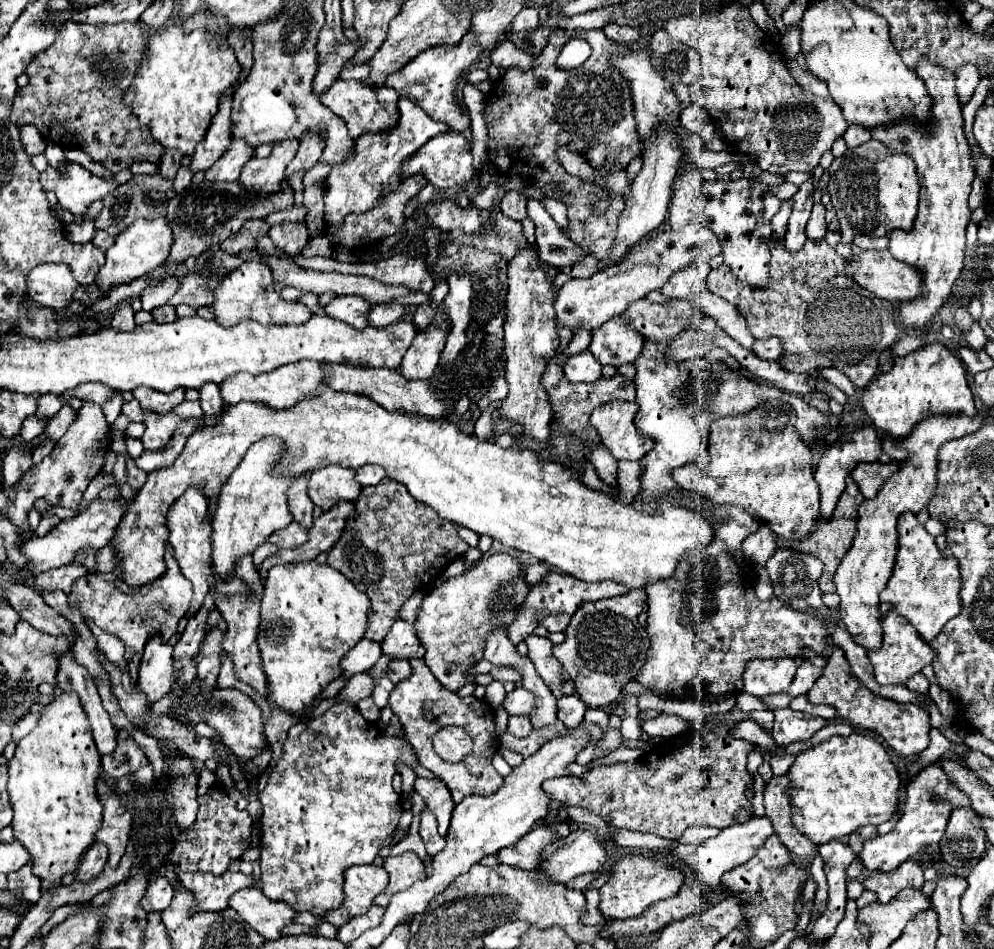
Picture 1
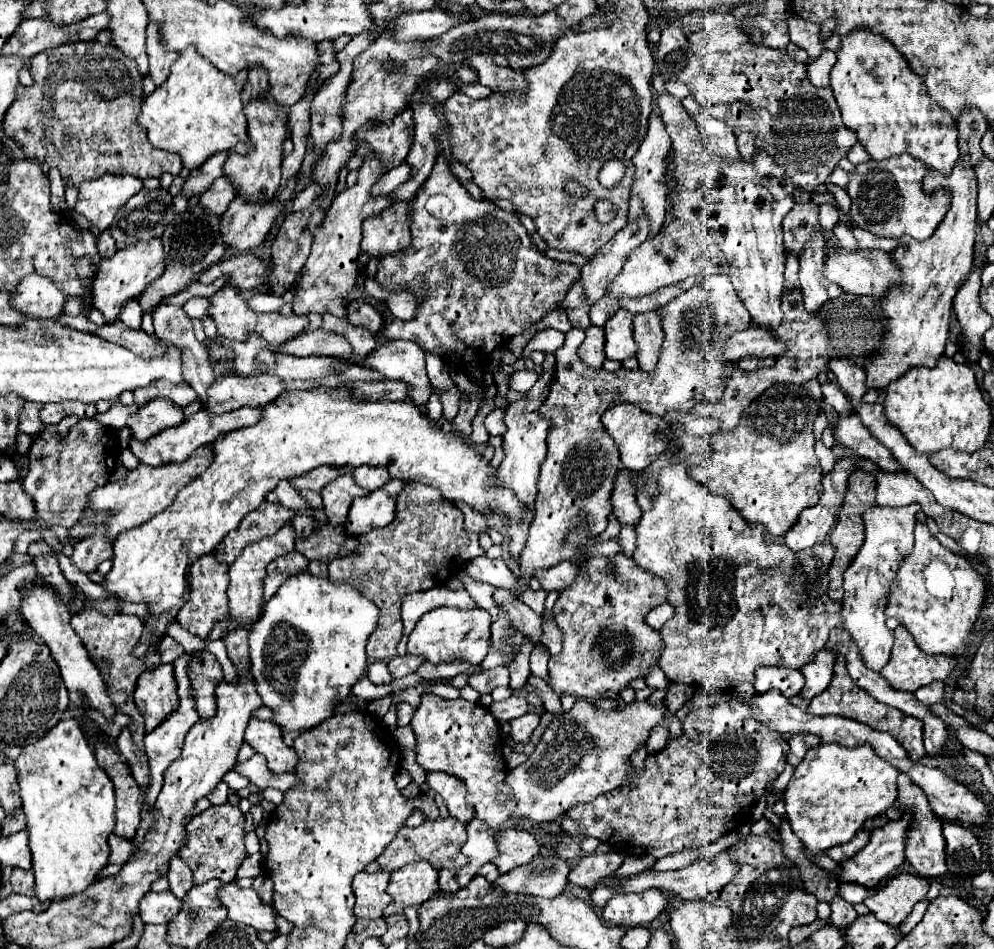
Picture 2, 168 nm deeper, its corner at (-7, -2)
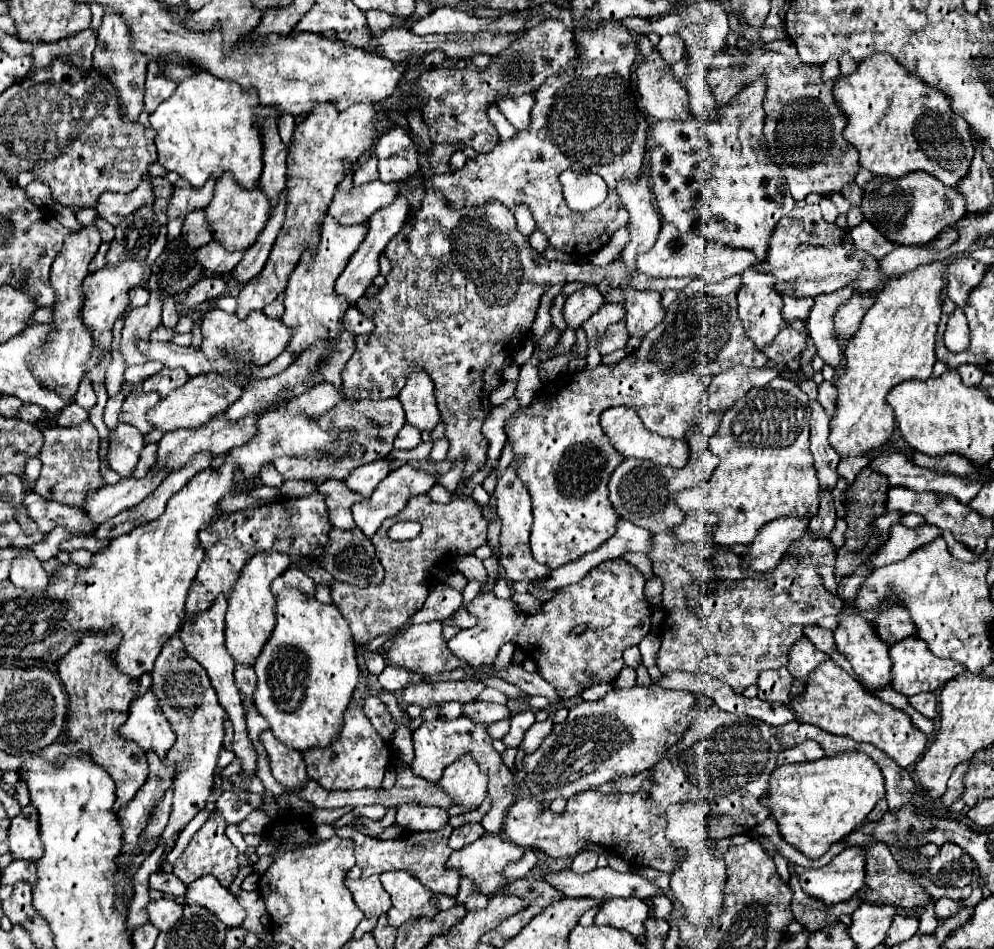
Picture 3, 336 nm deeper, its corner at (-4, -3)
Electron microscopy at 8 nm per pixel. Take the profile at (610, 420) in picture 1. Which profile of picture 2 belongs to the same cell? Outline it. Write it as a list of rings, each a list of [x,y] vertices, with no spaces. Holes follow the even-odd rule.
[[[621,403],[621,405],[611,407],[609,411],[603,413],[601,423],[603,423],[605,431],[613,437],[613,441],[615,441],[615,445],[619,449],[619,455],[621,455],[621,463],[629,471],[645,469],[651,461],[655,461],[655,457],[659,453],[663,453],[667,449],[667,441],[659,439],[655,435],[657,431],[665,429],[665,421],[661,417],[653,417],[653,415],[641,411],[639,407],[635,407],[631,403]]]

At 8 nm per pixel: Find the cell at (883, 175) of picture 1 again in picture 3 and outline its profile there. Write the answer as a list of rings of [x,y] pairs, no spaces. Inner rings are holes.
[[[912,172],[904,178],[880,178],[868,182],[864,190],[864,218],[872,222],[890,242],[900,246],[918,246],[934,240],[944,228],[954,226],[966,216],[966,200],[954,188],[936,182],[924,172]]]

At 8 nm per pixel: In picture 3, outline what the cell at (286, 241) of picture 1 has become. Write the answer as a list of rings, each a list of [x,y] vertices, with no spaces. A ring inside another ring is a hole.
[[[326,102],[318,104],[308,114],[308,118],[296,126],[286,160],[288,206],[284,228],[276,238],[264,270],[254,276],[238,296],[236,316],[240,320],[244,320],[248,312],[262,310],[266,304],[276,300],[276,296],[286,290],[288,276],[296,268],[304,246],[316,246],[316,234],[320,234],[320,222],[324,222],[328,202],[332,202],[336,186],[346,176],[346,162],[356,162],[364,150],[370,150],[374,146],[376,116],[378,114],[374,110],[374,104],[356,104],[344,112],[338,112],[334,104]]]

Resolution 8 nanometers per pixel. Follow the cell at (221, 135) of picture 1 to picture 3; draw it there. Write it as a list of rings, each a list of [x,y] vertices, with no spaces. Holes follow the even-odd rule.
[[[178,178],[178,182],[174,184],[174,192],[166,214],[168,218],[184,218],[192,210],[206,208],[212,200],[212,194],[214,194],[214,178],[210,178],[200,190],[192,188],[186,180]]]

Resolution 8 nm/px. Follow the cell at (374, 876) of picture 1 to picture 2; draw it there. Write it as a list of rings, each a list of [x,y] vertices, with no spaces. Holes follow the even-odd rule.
[[[361,871],[353,879],[353,893],[357,897],[355,917],[357,923],[353,927],[355,933],[361,933],[371,919],[381,917],[381,911],[391,903],[391,895],[387,893],[389,873],[365,873]]]

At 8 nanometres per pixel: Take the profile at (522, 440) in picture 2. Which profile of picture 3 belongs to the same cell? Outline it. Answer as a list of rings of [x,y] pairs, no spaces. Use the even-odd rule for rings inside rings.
[[[510,464],[510,468],[506,470],[506,474],[498,480],[496,486],[496,506],[498,506],[498,514],[502,518],[502,534],[500,534],[500,564],[504,568],[504,574],[508,580],[536,580],[536,578],[548,578],[550,568],[538,564],[532,558],[530,552],[530,526],[532,526],[532,510],[530,510],[530,494],[526,490],[526,486],[518,480],[516,476],[516,464]]]

